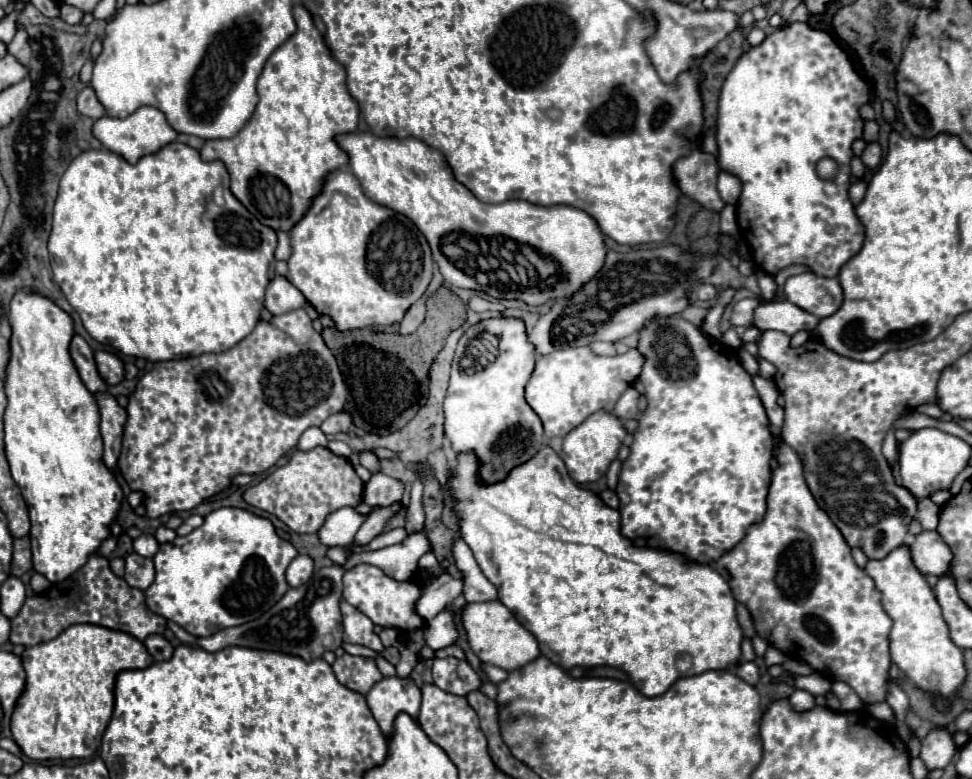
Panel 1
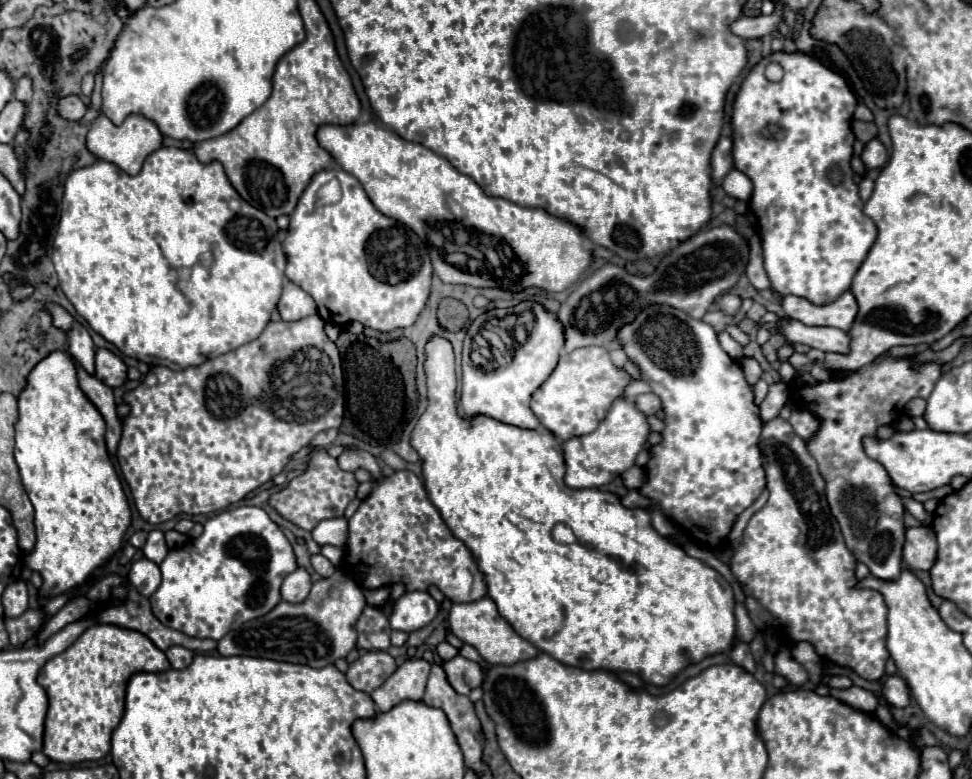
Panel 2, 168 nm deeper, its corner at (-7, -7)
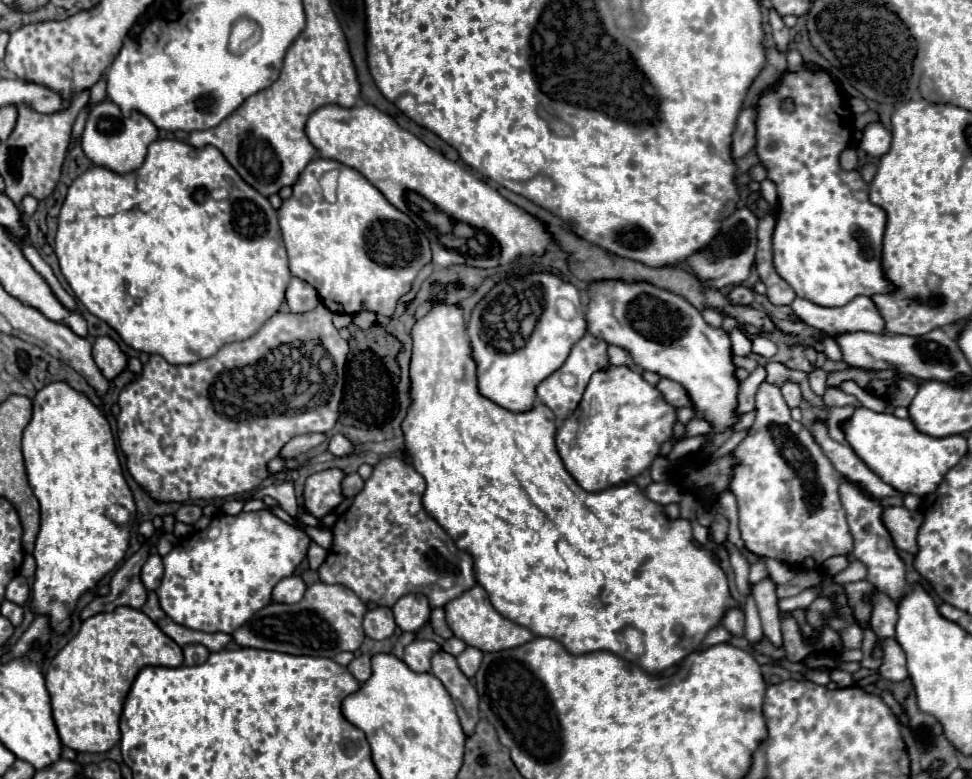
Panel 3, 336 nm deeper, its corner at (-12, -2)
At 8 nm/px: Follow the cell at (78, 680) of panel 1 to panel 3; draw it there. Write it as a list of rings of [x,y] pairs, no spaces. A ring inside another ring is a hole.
[[[116,607],[110,613],[98,613],[82,621],[82,627],[78,635],[68,641],[68,645],[50,659],[48,673],[46,673],[46,687],[50,693],[50,705],[52,715],[58,727],[58,735],[62,743],[74,751],[88,751],[88,753],[104,753],[112,749],[120,741],[120,729],[118,721],[122,715],[124,699],[132,687],[132,681],[136,679],[138,671],[148,665],[166,665],[166,667],[180,667],[184,663],[184,657],[180,653],[180,645],[166,637],[164,645],[164,633],[160,627],[150,621],[148,615],[144,615],[138,609],[132,607]]]

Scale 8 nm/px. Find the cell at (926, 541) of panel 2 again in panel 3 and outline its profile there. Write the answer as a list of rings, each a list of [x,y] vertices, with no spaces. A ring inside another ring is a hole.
[[[884,507],[882,523],[896,541],[896,547],[908,553],[916,553],[916,533],[920,529],[920,511],[908,511],[906,507]]]

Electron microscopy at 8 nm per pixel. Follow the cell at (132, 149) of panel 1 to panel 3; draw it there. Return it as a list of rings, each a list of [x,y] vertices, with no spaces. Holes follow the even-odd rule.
[[[102,101],[88,113],[86,127],[80,139],[80,147],[84,155],[104,169],[112,169],[114,173],[132,173],[132,169],[138,169],[144,163],[144,153],[152,141],[156,141],[158,129],[144,117],[142,113],[132,113],[128,119],[124,119],[118,111],[118,105],[112,101]]]

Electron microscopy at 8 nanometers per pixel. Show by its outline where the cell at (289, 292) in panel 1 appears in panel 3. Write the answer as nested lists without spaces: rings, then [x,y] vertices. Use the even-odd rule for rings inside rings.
[[[292,277],[288,291],[286,291],[286,303],[292,313],[306,313],[306,311],[318,307],[320,297],[318,297],[316,289],[312,289],[312,285],[308,285],[306,281],[302,281],[298,277]]]

